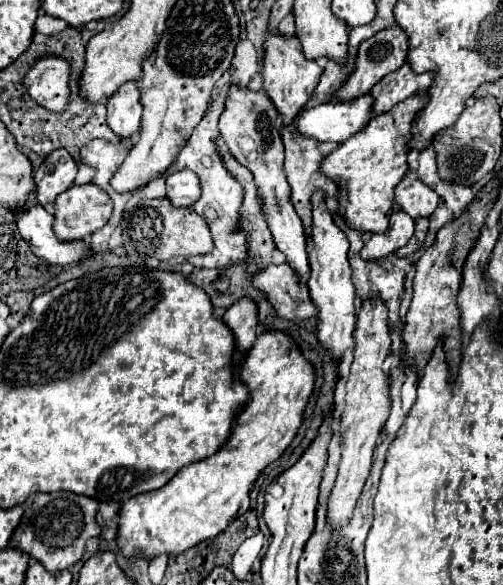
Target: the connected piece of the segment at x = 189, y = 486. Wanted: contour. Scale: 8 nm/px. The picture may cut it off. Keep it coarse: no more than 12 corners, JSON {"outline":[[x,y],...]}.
{"outline":[[247,296],[223,320],[251,390],[227,444],[123,504],[125,556],[181,554],[249,510],[315,370]]}

